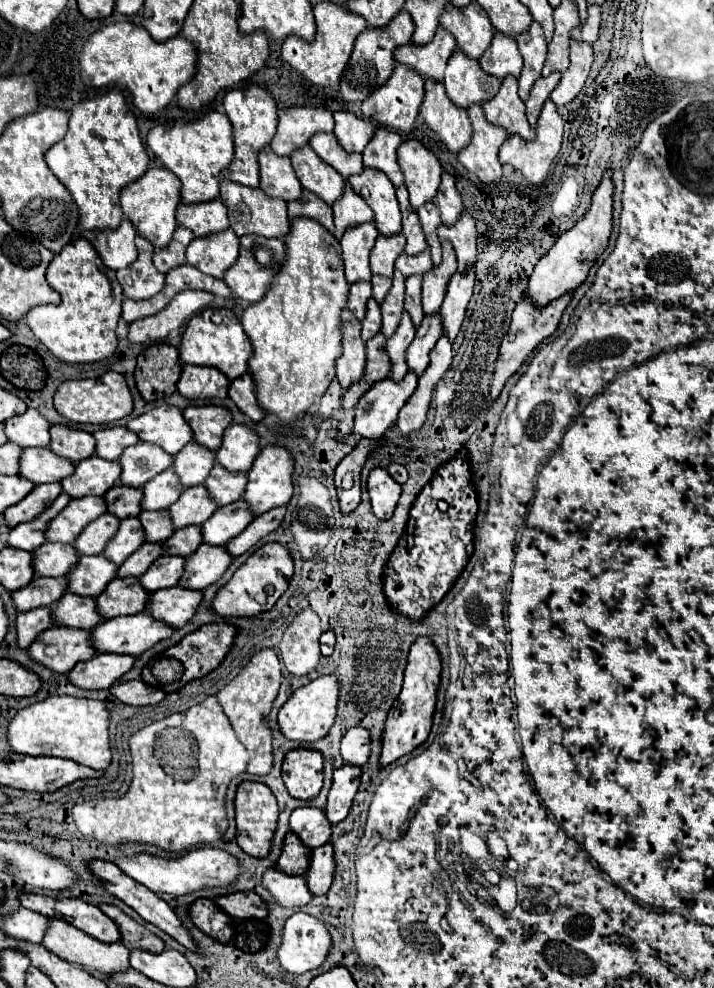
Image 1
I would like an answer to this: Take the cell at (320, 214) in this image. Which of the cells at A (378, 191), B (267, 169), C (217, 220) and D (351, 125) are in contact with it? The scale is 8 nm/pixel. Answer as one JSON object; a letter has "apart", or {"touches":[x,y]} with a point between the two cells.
{"A":"apart","B":{"touches":[297,198]},"C":"apart","D":"apart"}

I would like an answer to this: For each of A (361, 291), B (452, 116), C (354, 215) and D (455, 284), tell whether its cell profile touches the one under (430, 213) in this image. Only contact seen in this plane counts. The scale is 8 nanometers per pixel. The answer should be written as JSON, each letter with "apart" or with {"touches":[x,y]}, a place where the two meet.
{"A":"apart","B":"apart","C":"apart","D":"apart"}

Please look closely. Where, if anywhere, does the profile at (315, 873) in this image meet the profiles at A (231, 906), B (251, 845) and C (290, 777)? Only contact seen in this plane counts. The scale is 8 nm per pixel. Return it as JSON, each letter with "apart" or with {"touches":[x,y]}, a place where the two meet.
{"A":"apart","B":"apart","C":"apart"}

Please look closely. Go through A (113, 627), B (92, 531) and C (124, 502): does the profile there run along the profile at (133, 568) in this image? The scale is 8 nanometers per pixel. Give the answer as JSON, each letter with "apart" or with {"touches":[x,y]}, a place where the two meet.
{"A":"apart","B":"apart","C":"apart"}

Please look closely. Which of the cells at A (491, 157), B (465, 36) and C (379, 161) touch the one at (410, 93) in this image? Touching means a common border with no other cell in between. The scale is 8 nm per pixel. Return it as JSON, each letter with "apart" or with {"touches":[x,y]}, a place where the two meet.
{"A":"apart","B":"apart","C":{"touches":[390,129]}}

